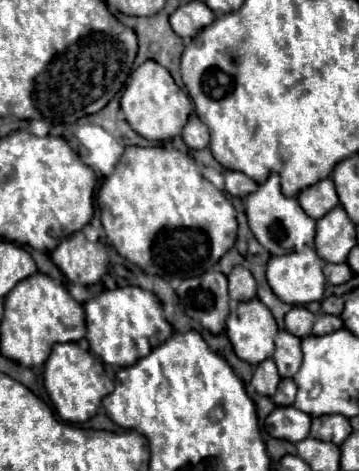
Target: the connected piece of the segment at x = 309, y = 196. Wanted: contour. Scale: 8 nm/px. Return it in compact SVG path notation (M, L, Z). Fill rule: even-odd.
M331 178L305 188L297 200L299 200L301 208L305 210L305 214L311 216L313 220L319 220L321 216L325 216L325 212L329 212L331 208L335 208L339 204Z

